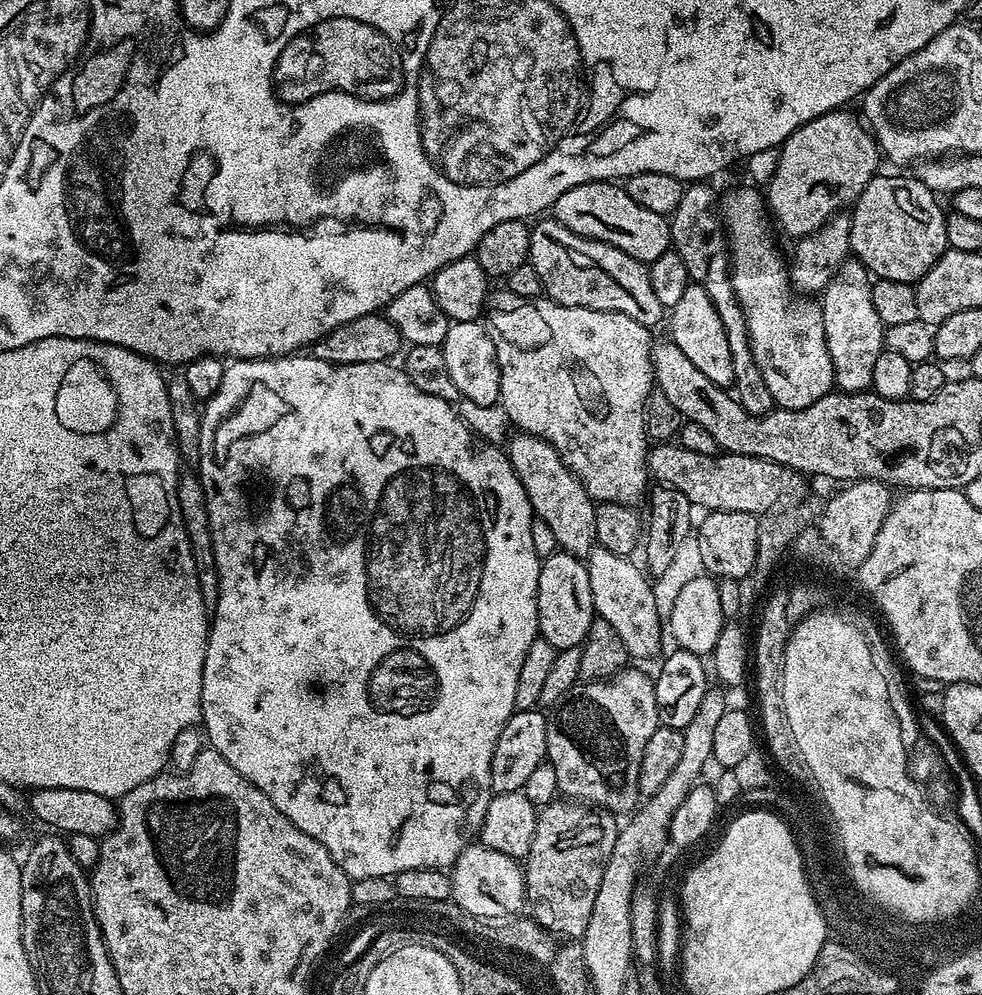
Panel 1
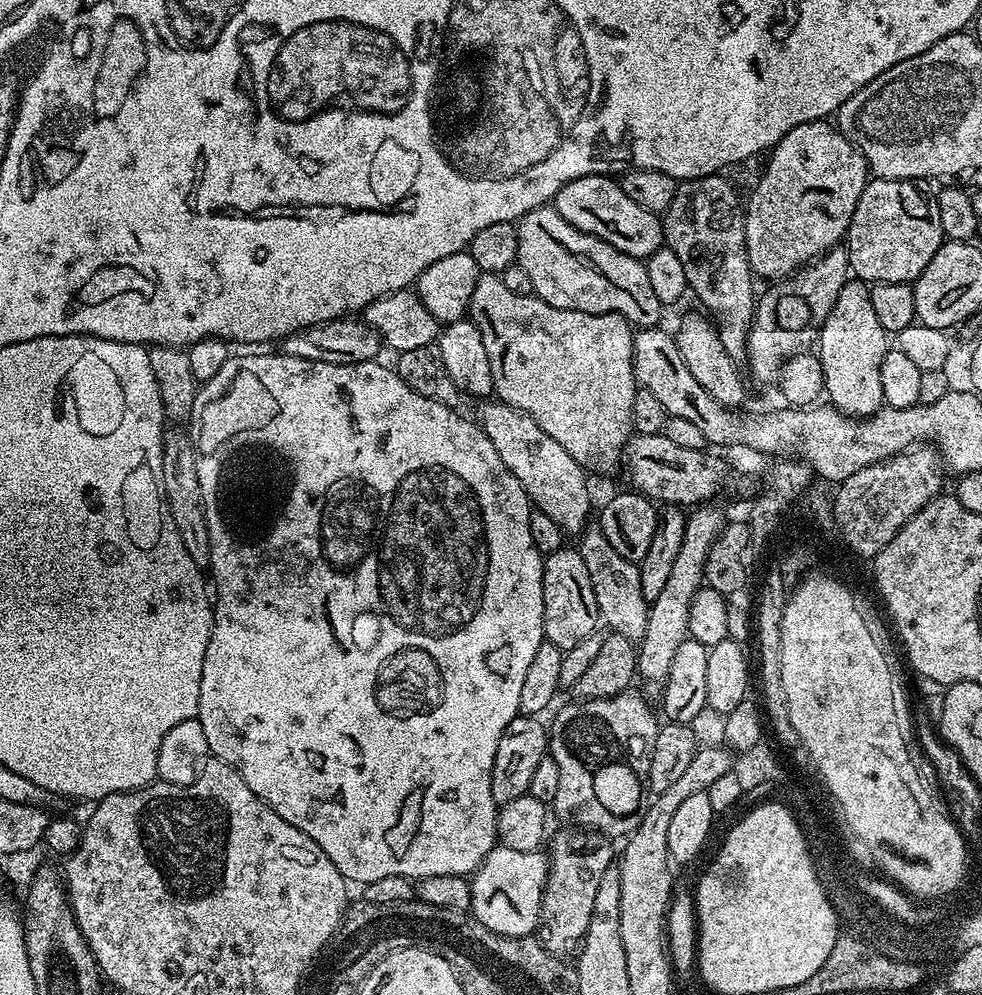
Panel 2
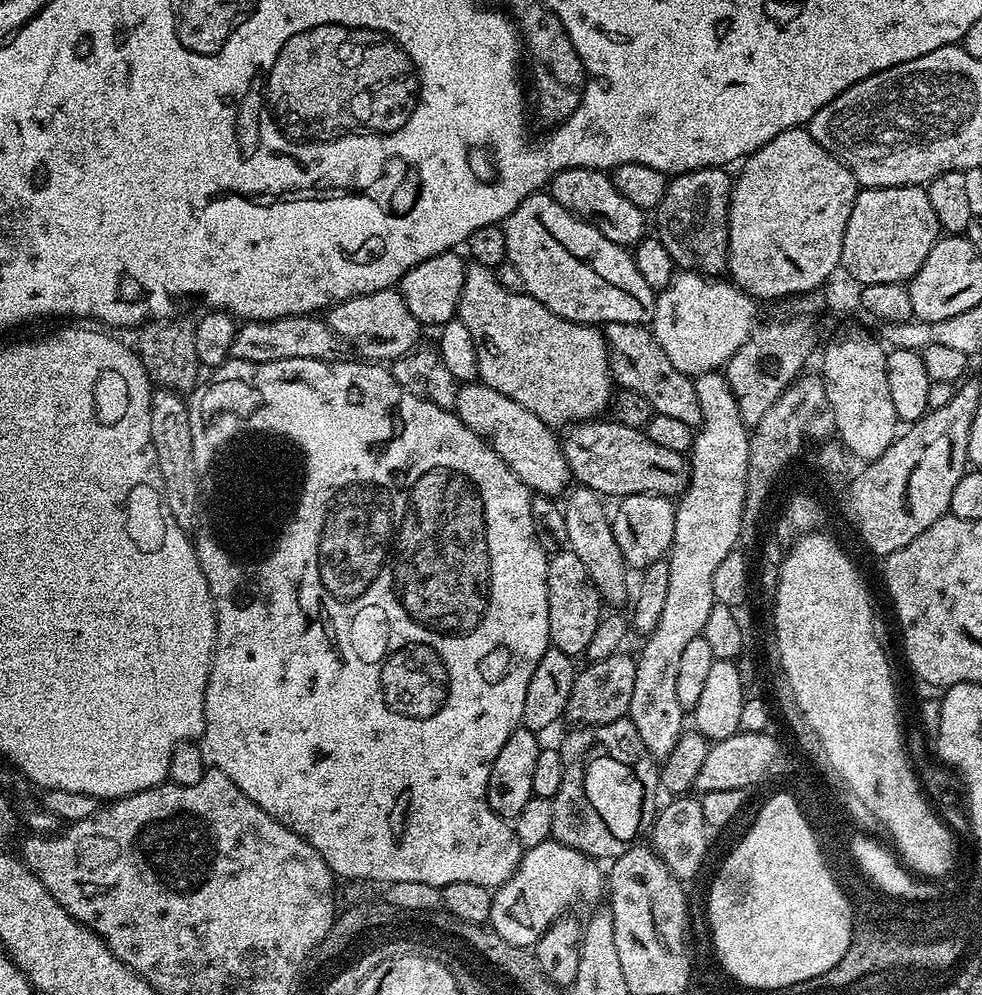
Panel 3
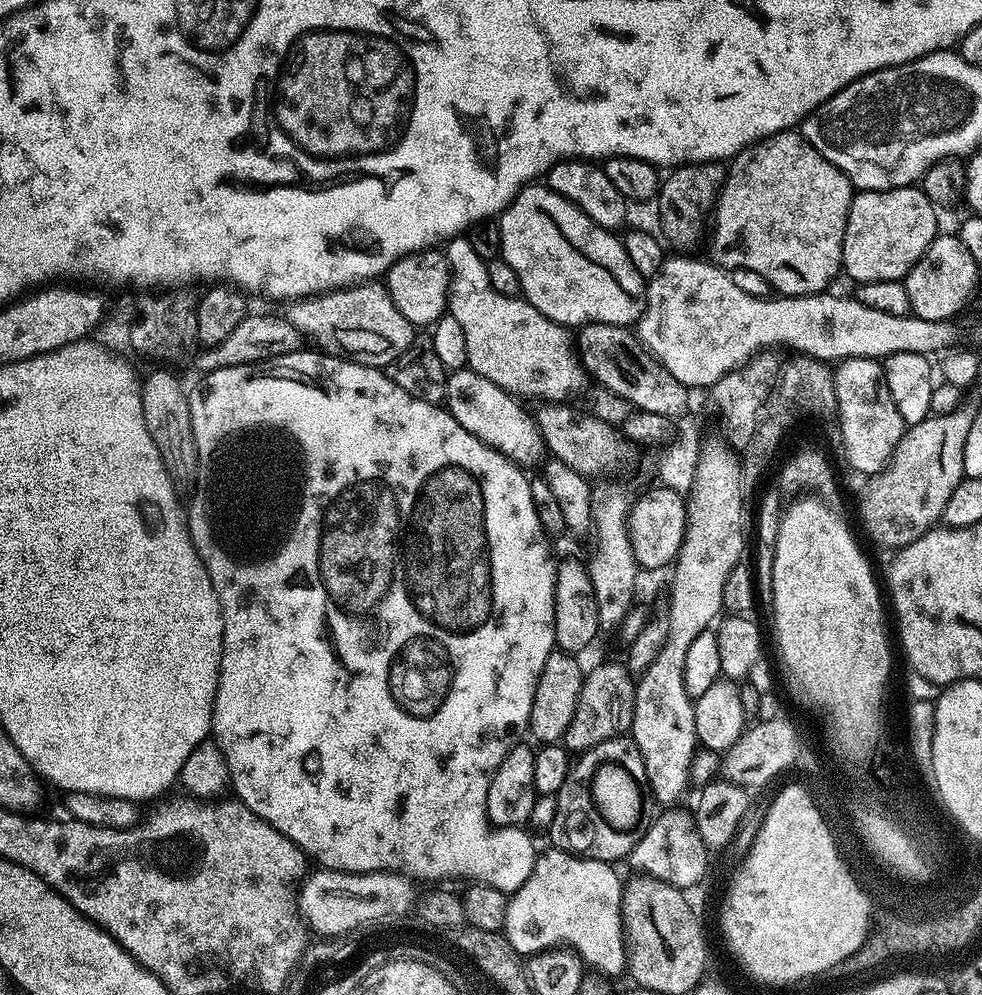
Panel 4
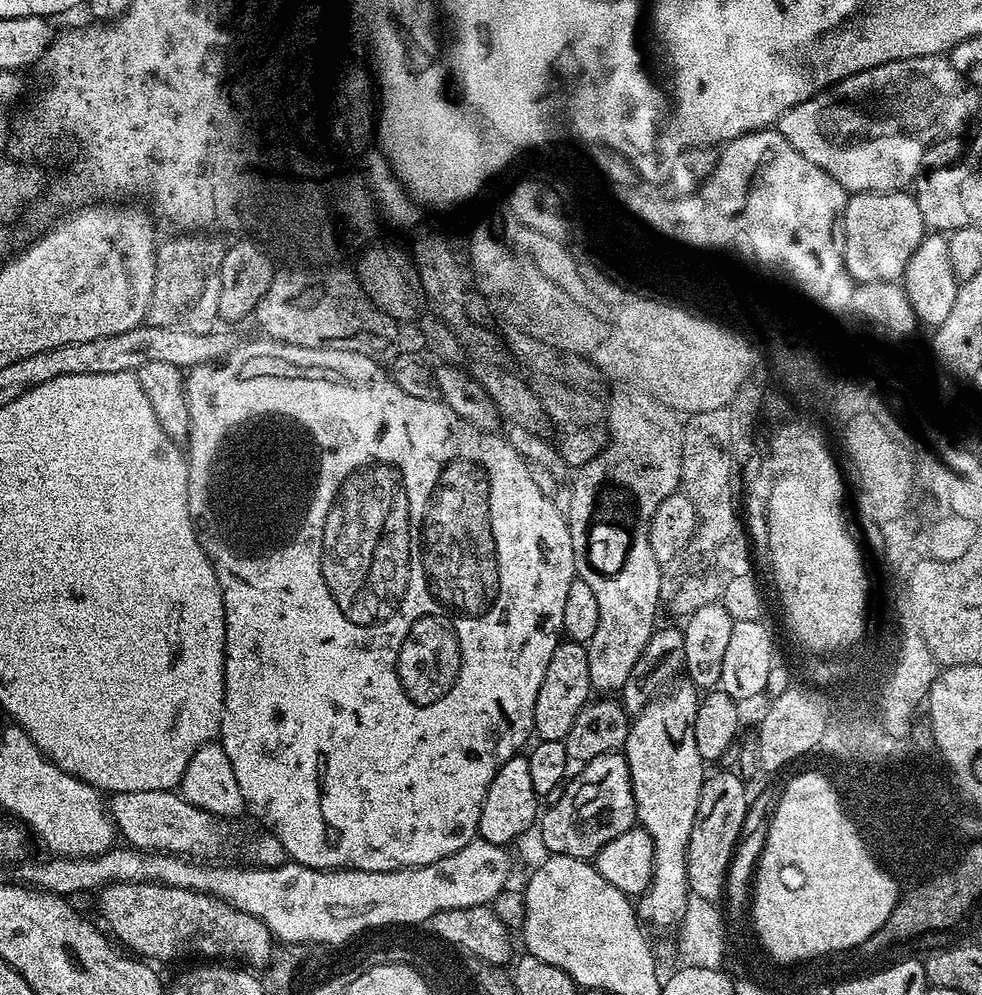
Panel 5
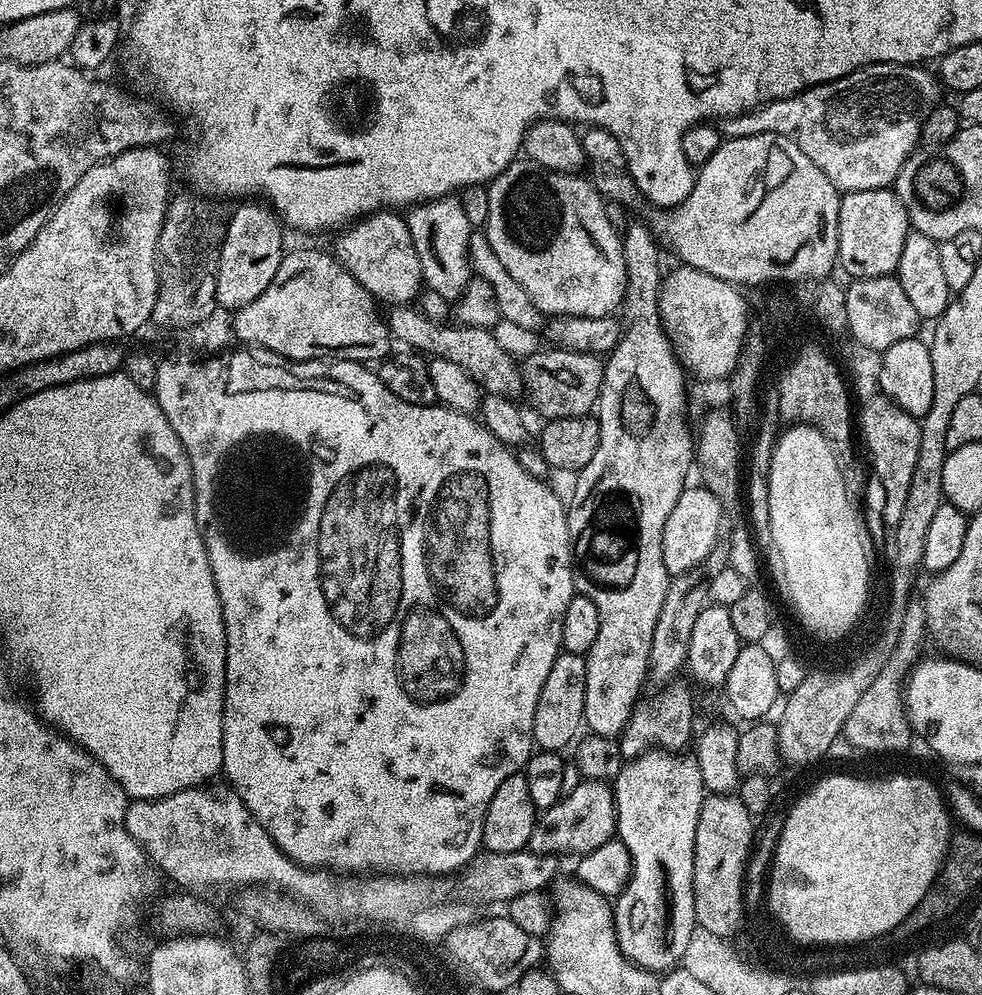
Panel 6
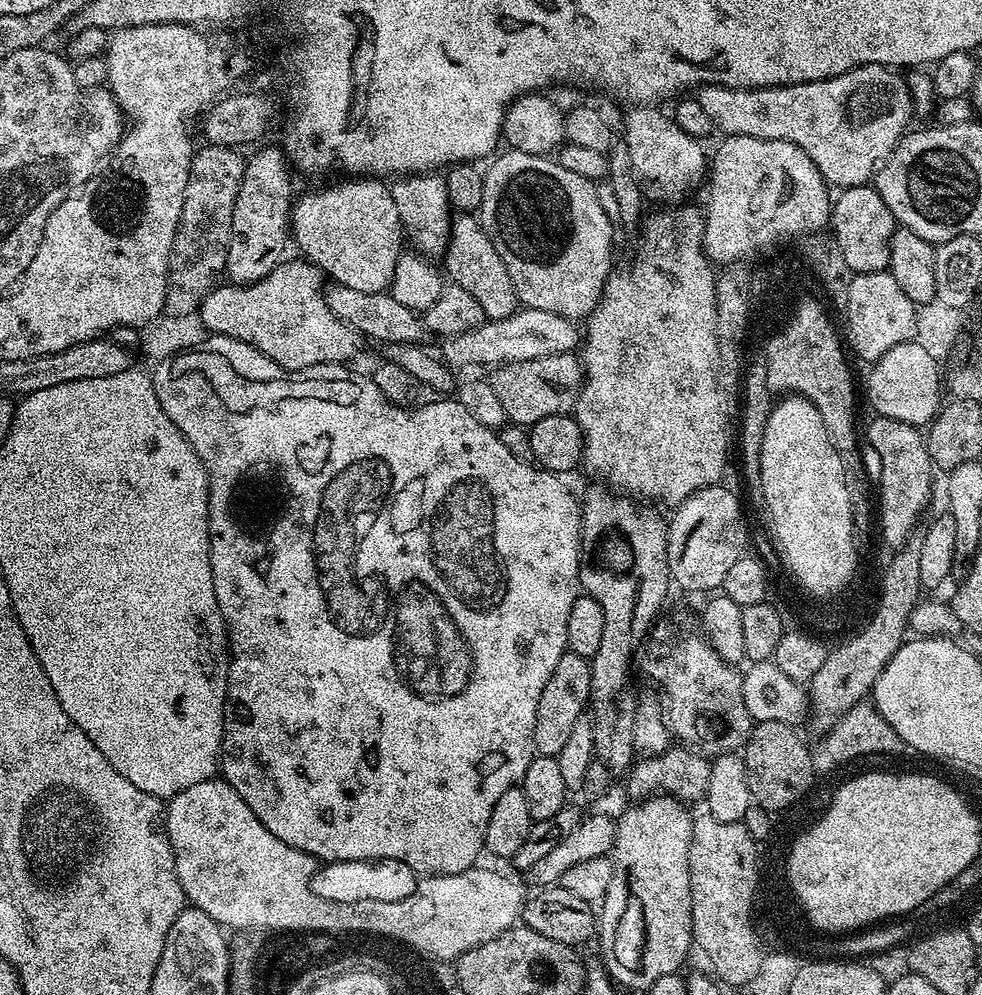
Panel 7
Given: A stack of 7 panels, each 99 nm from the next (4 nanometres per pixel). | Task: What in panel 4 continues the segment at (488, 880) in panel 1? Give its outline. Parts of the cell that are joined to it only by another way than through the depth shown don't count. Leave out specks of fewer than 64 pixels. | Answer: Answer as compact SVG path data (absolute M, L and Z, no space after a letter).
M549 847L549 852L541 851L530 878L520 880L520 889L508 896L506 922L502 935L508 944L521 957L527 958L541 952L556 950L563 946L571 950L589 969L597 968L605 977L616 976L624 972L628 954L626 951L624 924L621 920L622 881L613 865L606 860L589 860L587 856L578 856L562 852L559 848Z

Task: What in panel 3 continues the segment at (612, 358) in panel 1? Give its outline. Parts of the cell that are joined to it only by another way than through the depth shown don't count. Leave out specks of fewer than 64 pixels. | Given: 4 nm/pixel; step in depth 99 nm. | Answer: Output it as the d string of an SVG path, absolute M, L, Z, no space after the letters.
M469 263L464 273L464 289L460 295L458 319L464 323L466 330L470 330L470 338L474 338L474 346L478 350L479 379L482 383L498 390L498 394L506 394L506 398L514 398L514 402L518 402L518 406L526 406L526 410L530 410L535 416L542 418L544 424L549 426L564 424L563 426L568 426L573 422L583 422L603 417L609 411L614 395L614 381L612 370L608 367L608 341L604 339L603 331L599 327L567 320L550 310L546 310L546 306L542 306L530 295L506 290L496 281L496 274L493 269L474 263Z

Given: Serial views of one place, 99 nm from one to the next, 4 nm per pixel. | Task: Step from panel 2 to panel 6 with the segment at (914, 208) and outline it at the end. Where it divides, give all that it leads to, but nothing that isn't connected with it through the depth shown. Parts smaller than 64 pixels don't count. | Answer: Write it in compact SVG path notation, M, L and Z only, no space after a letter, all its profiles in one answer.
M891 187L845 192L838 210L838 264L854 278L893 275L909 231L906 206Z

